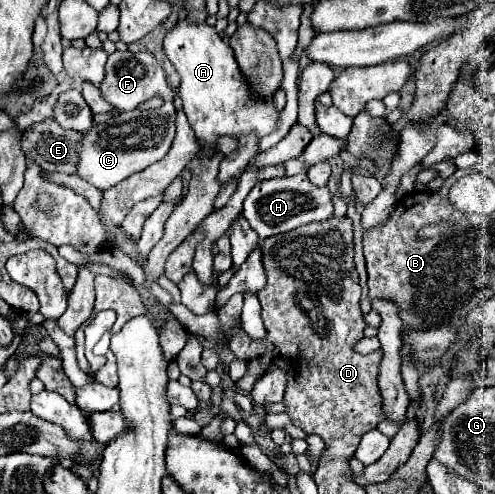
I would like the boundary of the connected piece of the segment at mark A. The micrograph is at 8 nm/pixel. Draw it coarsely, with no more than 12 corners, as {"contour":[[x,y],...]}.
{"contour":[[179,19],[163,47],[203,149],[275,131],[213,25]]}

